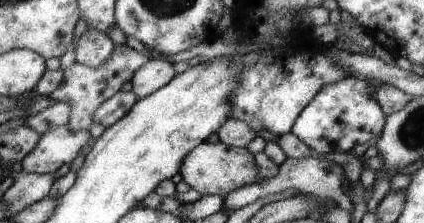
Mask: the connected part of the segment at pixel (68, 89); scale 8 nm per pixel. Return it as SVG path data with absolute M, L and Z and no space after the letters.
M115 44L108 58L105 58L101 65L92 68L76 61L70 64L68 68L63 70L63 79L59 82L59 85L47 97L70 105L70 116L66 125L72 130L88 129L91 124L92 113L98 108L98 105L120 90L122 84L128 82L134 71L146 64L148 59L144 54L137 52L126 44Z

